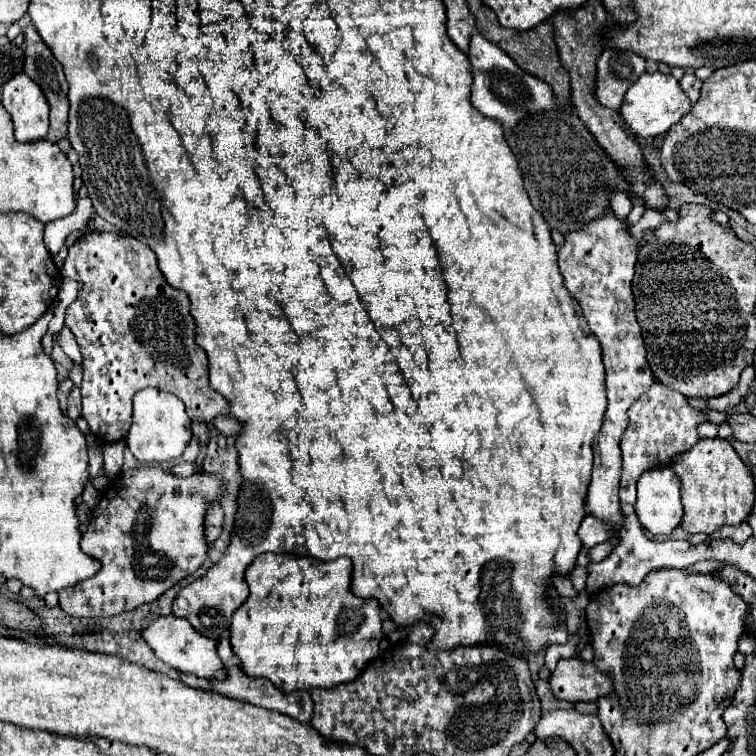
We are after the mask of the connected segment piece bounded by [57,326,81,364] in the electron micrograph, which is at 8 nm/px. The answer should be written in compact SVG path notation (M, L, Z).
M63 326L63 330L57 334L57 342L59 346L63 348L63 352L77 364L81 364L81 352L79 352L79 346L75 344L75 336L69 332L67 326Z

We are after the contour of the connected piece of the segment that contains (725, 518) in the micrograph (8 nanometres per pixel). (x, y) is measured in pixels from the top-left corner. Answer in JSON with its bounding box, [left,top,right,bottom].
[669,438,755,534]

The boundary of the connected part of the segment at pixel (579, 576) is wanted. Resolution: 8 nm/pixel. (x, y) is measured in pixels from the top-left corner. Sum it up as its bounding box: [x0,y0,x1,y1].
[569,566,587,592]

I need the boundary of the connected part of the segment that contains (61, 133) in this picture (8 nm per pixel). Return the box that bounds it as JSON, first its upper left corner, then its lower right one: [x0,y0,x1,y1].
[25,24,69,142]

